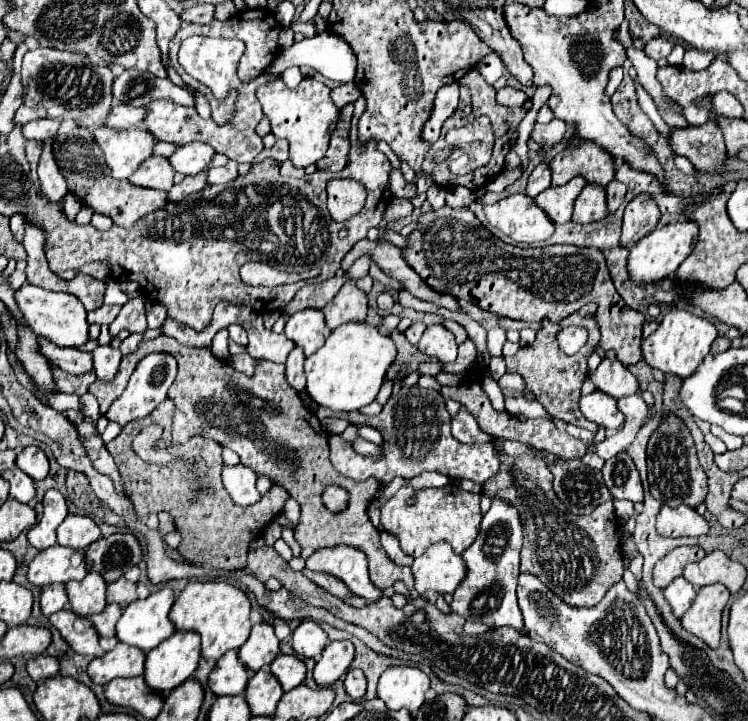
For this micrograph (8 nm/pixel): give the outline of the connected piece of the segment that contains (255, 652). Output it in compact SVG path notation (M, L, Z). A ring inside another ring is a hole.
M269 623L253 625L249 639L237 651L237 655L239 661L251 671L259 671L265 665L271 665L271 661L279 655L279 641L273 633L273 627Z

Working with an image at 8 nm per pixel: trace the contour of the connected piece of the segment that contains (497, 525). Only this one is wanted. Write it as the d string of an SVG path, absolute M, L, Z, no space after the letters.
M493 499L489 513L481 521L481 529L473 545L461 555L467 567L467 575L463 583L453 593L451 611L465 619L473 619L485 625L509 625L517 631L523 629L523 617L517 607L515 587L519 577L519 551L523 545L523 527L515 507L503 503L501 499Z

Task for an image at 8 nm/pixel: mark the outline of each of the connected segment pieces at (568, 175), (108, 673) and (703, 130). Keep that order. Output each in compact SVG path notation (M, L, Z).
M581 143L579 147L567 147L563 153L557 153L551 159L549 169L551 169L551 175L553 175L553 179L551 179L553 187L565 185L573 177L583 177L587 183L595 183L595 185L607 185L615 177L613 157L609 157L601 147L597 147L593 143Z
M117 643L109 653L97 657L89 663L87 673L93 683L107 685L117 677L137 677L143 675L145 653L137 647L127 647L125 643Z
M709 119L701 127L671 129L669 147L675 155L687 157L695 169L713 173L725 161L725 143L717 119Z

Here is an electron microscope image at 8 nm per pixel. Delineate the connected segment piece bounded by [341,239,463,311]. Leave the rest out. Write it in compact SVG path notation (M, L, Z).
M367 239L355 243L355 247L343 257L341 269L349 269L349 267L351 267L361 255L365 255L365 253L369 253L369 255L379 263L379 267L381 267L387 275L391 275L391 277L395 277L397 281L401 281L401 283L405 285L405 289L407 289L411 295L415 295L417 299L431 301L431 303L435 303L435 305L439 305L439 307L447 307L447 309L451 309L451 311L463 311L463 309L459 307L459 303L457 303L451 295L441 295L441 293L429 289L427 283L421 281L421 279L417 277L417 273L403 261L403 259L405 259L403 253L401 253L395 245L391 245L391 243L383 243L383 241L377 243L377 241L367 241Z

